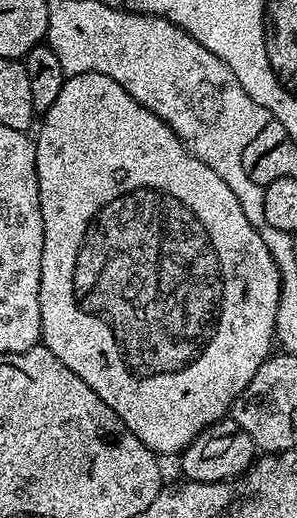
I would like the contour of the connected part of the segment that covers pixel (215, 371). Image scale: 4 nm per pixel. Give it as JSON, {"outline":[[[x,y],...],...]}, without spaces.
{"outline":[[[97,72],[70,75],[64,81],[61,96],[57,96],[53,108],[49,108],[46,114],[42,115],[41,122],[43,122],[43,127],[39,130],[39,138],[34,139],[34,144],[35,167],[39,177],[41,220],[45,228],[45,244],[41,252],[41,284],[39,285],[41,324],[43,325],[42,345],[47,346],[49,352],[53,352],[53,356],[57,356],[57,360],[61,360],[61,364],[65,364],[65,368],[69,368],[77,376],[81,376],[81,380],[85,380],[85,384],[89,384],[89,388],[93,388],[93,392],[97,392],[97,396],[101,396],[101,400],[105,400],[105,404],[109,404],[109,408],[113,408],[113,412],[117,412],[119,419],[127,425],[129,432],[133,432],[133,436],[137,436],[137,440],[141,440],[141,444],[149,447],[156,456],[164,456],[163,454],[178,455],[201,431],[209,428],[215,422],[224,421],[228,417],[237,395],[249,384],[249,380],[253,380],[257,368],[261,368],[261,364],[266,358],[271,357],[273,343],[275,342],[275,317],[277,316],[277,304],[279,303],[277,264],[273,264],[273,256],[269,256],[269,248],[265,248],[263,234],[260,231],[255,231],[250,218],[243,211],[245,209],[244,203],[237,200],[235,190],[229,188],[229,184],[225,184],[225,180],[221,180],[221,176],[217,176],[217,172],[213,172],[213,168],[209,168],[209,164],[201,164],[201,160],[194,158],[185,148],[185,144],[180,138],[156,114],[149,112],[149,108],[145,108],[137,100],[133,100],[133,96],[129,96],[129,92],[125,92],[125,88],[121,88],[121,84],[117,84],[117,80],[113,80],[109,76],[101,76]]]}

